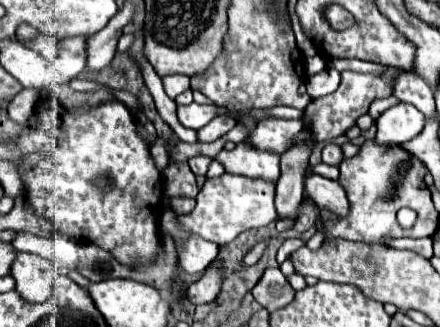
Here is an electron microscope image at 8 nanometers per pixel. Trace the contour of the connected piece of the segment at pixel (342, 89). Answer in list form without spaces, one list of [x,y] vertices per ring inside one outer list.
[[[389,68],[385,74],[363,74],[363,72],[341,72],[341,84],[333,94],[327,94],[323,98],[311,100],[307,104],[307,128],[311,136],[311,142],[325,142],[333,140],[337,136],[343,136],[351,126],[355,126],[357,118],[369,112],[369,106],[377,98],[387,98],[393,92],[393,82],[401,70]]]

